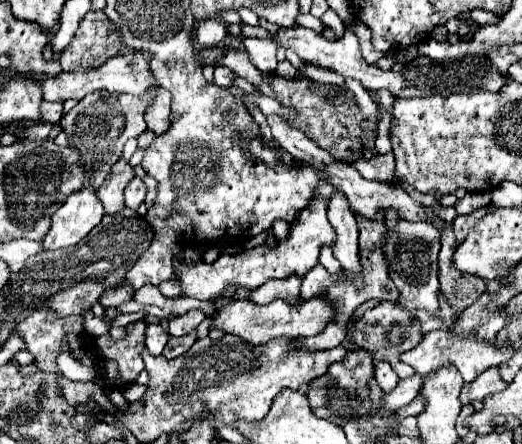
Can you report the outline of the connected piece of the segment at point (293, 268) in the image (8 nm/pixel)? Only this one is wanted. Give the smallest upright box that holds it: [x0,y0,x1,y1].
[172,182,336,300]

